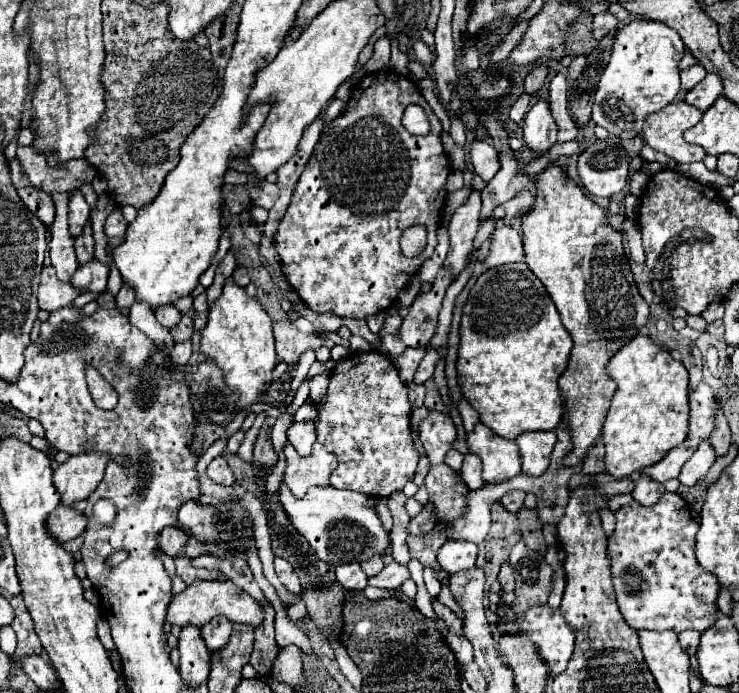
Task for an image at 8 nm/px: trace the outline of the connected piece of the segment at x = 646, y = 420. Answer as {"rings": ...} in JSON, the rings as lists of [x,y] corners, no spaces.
{"rings":[[[636,335],[610,359],[608,373],[618,383],[618,389],[604,421],[604,461],[606,471],[616,479],[622,479],[658,463],[672,447],[684,443],[684,437],[688,437],[688,371],[668,349],[656,345],[648,335]]]}

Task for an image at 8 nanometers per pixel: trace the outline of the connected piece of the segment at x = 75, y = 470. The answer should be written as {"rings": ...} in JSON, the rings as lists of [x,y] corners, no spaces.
{"rings":[[[70,455],[62,465],[54,469],[54,487],[62,495],[62,503],[72,507],[86,499],[104,477],[108,455]]]}

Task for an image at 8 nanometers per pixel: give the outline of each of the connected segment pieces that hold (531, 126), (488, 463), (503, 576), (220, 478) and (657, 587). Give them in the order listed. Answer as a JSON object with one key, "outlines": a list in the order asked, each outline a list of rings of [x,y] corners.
{"outlines":[[[[540,97],[528,111],[526,119],[524,119],[524,141],[528,143],[530,151],[538,157],[544,151],[548,151],[554,143],[556,143],[556,121],[552,117],[550,111],[550,103],[548,99]]],[[[476,423],[474,431],[466,437],[470,453],[478,455],[482,461],[482,477],[486,483],[504,483],[522,473],[520,449],[516,441],[506,441],[496,437],[486,425]]],[[[508,563],[502,565],[498,581],[502,585],[502,591],[514,591],[514,575],[512,575],[512,567]]],[[[220,455],[216,457],[210,465],[208,465],[208,477],[214,481],[214,483],[220,483],[220,485],[232,485],[234,483],[234,473],[230,469],[230,465],[226,463],[226,459]]],[[[664,493],[660,501],[652,507],[644,507],[638,501],[624,505],[616,515],[616,531],[608,539],[608,555],[612,561],[612,581],[616,591],[618,607],[626,619],[626,623],[634,629],[652,629],[666,631],[672,629],[676,633],[686,629],[706,631],[718,619],[718,579],[708,573],[694,557],[694,537],[698,533],[698,523],[692,519],[688,503],[676,493]]]]}

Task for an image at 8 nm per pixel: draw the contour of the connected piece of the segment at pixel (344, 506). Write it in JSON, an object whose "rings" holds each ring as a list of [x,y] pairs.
{"rings":[[[280,483],[278,499],[296,531],[300,531],[300,535],[308,539],[316,555],[332,567],[354,561],[368,561],[376,553],[384,553],[384,549],[388,547],[390,535],[382,529],[374,503],[368,505],[368,497],[362,493],[340,491],[332,485],[324,485],[310,487],[302,499],[294,499],[292,491],[288,491],[288,487]]]}

